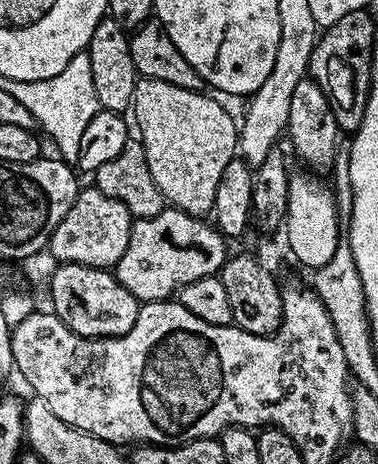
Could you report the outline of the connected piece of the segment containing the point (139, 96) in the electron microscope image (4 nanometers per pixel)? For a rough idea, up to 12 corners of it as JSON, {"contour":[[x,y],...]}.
{"contour":[[140,77],[133,115],[164,203],[214,211],[237,156],[215,98]]}

